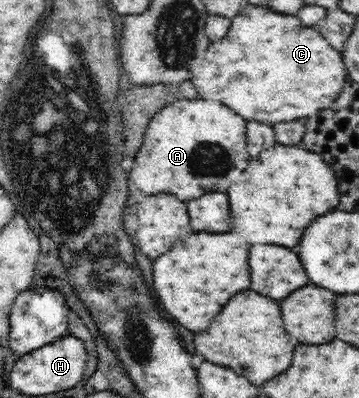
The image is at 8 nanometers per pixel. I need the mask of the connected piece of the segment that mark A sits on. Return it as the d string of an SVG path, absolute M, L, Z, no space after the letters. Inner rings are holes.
M208 100L168 104L151 118L145 134L144 144L136 153L136 164L128 169L132 170L130 178L144 194L168 192L180 200L190 200L214 190L226 192L232 176L246 170L250 160L246 150L246 120L228 106ZM202 126L218 126L218 134L202 132Z

